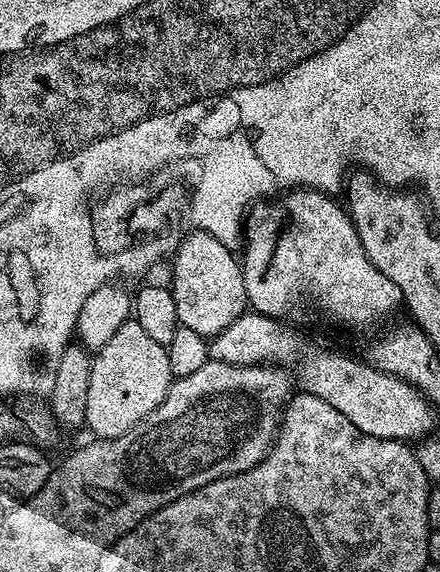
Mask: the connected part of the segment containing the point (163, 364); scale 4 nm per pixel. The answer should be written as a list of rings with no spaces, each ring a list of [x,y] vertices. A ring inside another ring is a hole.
[[[129,318],[125,324],[118,326],[110,342],[95,349],[92,356],[84,419],[87,431],[92,431],[93,437],[105,440],[126,434],[126,430],[145,420],[160,405],[162,398],[166,398],[173,379],[167,347],[154,342],[154,338],[138,326],[135,318]]]

